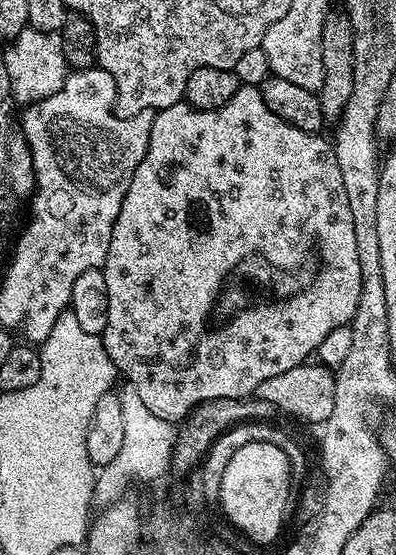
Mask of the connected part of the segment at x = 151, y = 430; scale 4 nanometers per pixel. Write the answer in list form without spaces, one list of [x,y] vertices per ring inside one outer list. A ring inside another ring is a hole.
[[[133,387],[121,390],[120,396],[122,398],[120,407],[124,414],[124,443],[120,446],[120,455],[116,455],[112,463],[103,465],[97,470],[93,504],[98,507],[113,505],[119,500],[125,494],[122,492],[125,491],[129,481],[146,481],[149,477],[158,481],[161,477],[171,476],[170,464],[176,443],[175,422],[160,419],[160,415],[148,411],[148,407],[140,399],[139,392]]]

